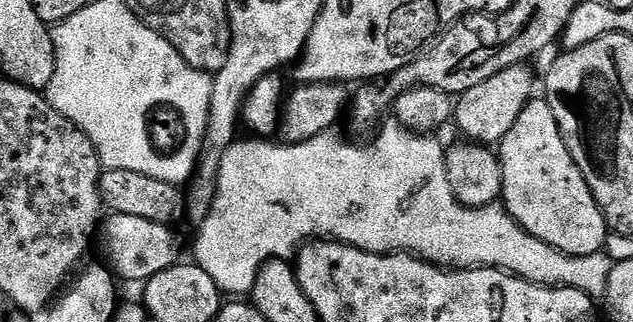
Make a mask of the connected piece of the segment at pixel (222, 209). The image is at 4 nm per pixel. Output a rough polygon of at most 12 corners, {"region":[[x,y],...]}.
{"region":[[439,137],[233,142],[195,265],[248,296],[333,238],[607,295],[503,205],[463,206]]}

